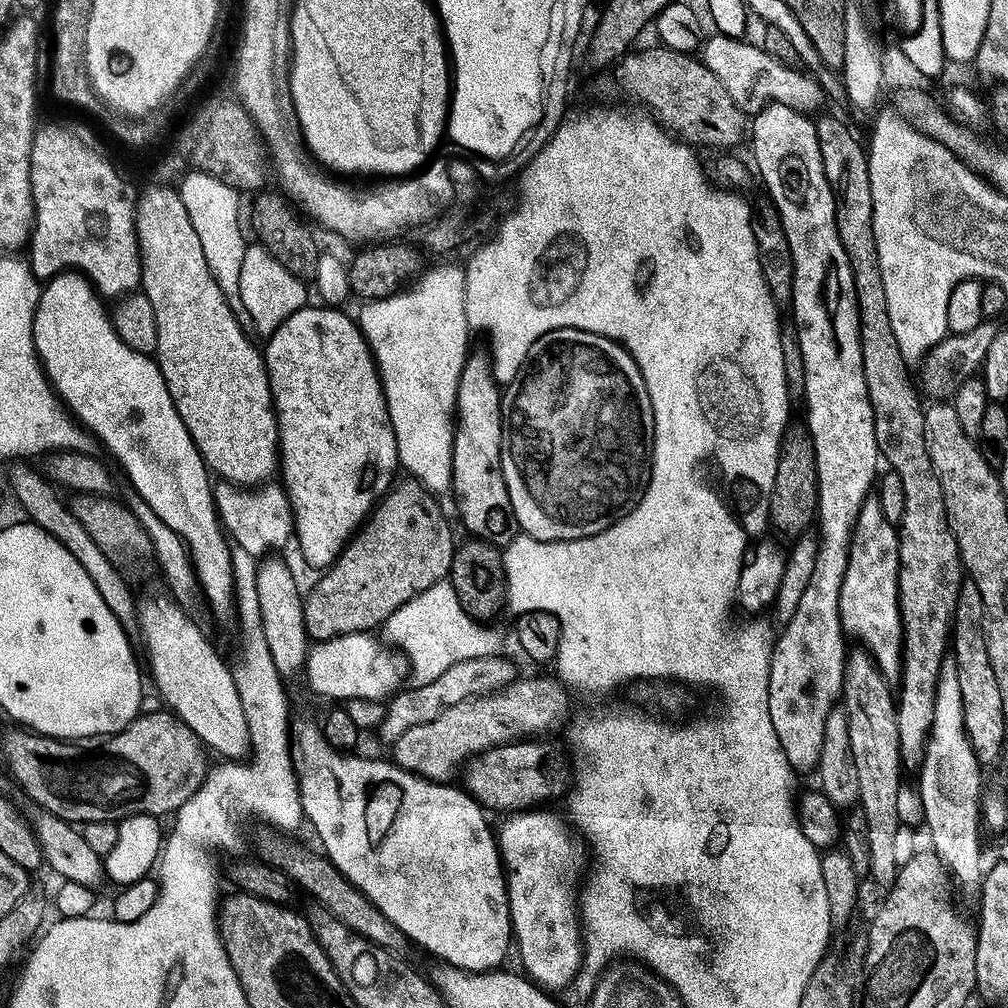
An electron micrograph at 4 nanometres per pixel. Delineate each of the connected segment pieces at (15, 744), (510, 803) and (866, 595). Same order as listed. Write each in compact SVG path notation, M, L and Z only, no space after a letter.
M145 711L131 720L127 728L97 739L95 743L56 740L52 736L37 736L23 726L12 726L4 736L4 756L8 759L8 768L12 771L13 778L20 783L20 788L26 795L32 796L35 807L54 814L73 826L103 820L120 822L132 815L164 818L167 812L179 812L203 784L205 787L210 767L204 761L206 749L190 730L190 726L183 724L180 717L171 711L163 711Z
M520 738L473 756L462 769L462 784L468 795L474 797L481 808L503 814L515 814L541 805L538 803L542 800L563 797L570 788L569 757L563 747L555 748L552 744L539 744L538 741L536 738Z
M879 499L864 501L856 524L852 528L852 541L848 546L846 574L840 591L840 621L845 633L867 649L880 672L889 682L900 679L904 658L904 623L900 617L900 533L897 525L882 514Z

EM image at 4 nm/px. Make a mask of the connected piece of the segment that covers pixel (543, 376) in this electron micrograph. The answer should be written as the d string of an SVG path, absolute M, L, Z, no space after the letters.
M555 328L553 332L548 332L545 336L538 338L540 343L540 352L536 358L532 358L530 362L524 362L517 372L518 382L516 383L516 394L512 400L503 400L503 402L510 402L502 406L502 442L500 443L500 453L502 454L502 474L506 478L506 490L510 494L510 506L512 507L512 514L515 523L518 525L519 531L525 536L533 536L535 540L577 540L578 538L586 538L598 534L602 530L606 530L612 525L612 521L621 520L628 511L640 501L640 497L644 495L646 486L652 477L652 447L654 446L654 414L650 406L650 394L646 390L646 382L642 378L642 374L638 370L638 366L634 362L634 358L627 350L615 340L599 336L593 332L587 332L581 328Z

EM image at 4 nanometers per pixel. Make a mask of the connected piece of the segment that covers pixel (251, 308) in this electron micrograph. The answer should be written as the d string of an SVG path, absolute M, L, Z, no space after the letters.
M259 242L245 247L242 270L238 274L238 294L244 307L243 315L261 332L264 338L271 336L290 314L302 310L309 303L305 281L298 279L282 262L278 262Z

